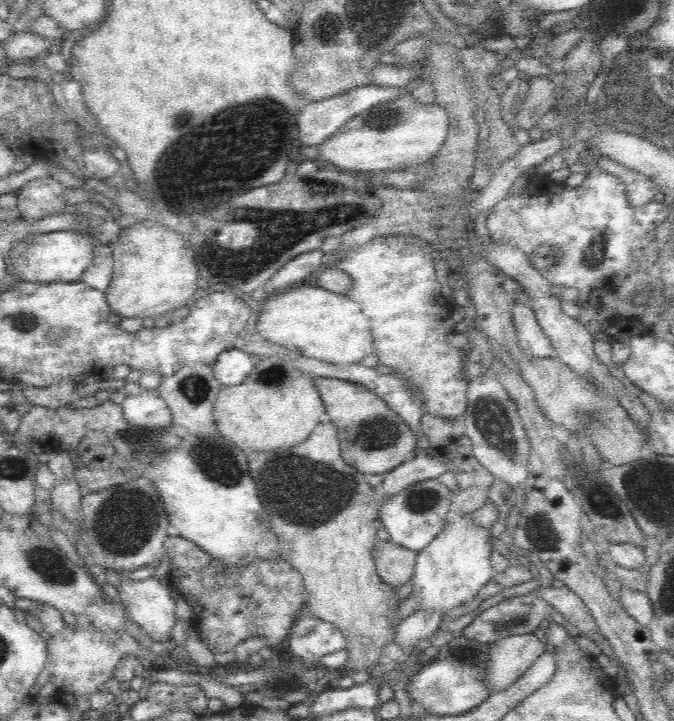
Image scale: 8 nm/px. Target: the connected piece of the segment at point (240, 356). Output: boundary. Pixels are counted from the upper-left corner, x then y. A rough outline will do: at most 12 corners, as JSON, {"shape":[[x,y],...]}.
{"shape":[[236,347],[212,364],[223,386],[237,385],[253,369],[252,358]]}

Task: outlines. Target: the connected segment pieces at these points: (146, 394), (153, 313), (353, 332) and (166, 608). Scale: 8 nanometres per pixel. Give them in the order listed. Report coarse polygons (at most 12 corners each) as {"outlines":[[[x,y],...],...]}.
{"outlines":[[[155,390],[121,403],[124,420],[146,433],[171,428],[172,415]],[[159,222],[110,245],[109,310],[141,321],[188,304],[199,268]],[[351,278],[266,297],[255,328],[274,346],[332,364],[374,350],[362,310],[342,310]],[[125,575],[117,600],[152,641],[167,643],[177,618],[170,586]]]}

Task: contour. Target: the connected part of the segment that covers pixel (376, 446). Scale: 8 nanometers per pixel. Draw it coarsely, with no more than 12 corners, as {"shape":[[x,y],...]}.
{"shape":[[316,382],[346,464],[386,475],[417,436],[375,392]]}

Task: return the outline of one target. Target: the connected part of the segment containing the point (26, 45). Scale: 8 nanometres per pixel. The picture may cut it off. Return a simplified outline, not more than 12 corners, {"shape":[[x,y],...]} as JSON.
{"shape":[[14,31],[1,45],[7,63],[42,59],[50,41]]}

